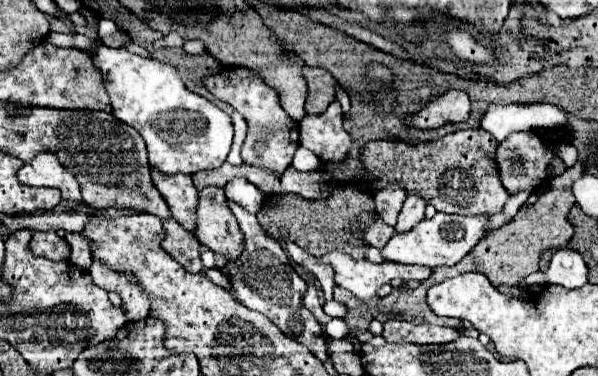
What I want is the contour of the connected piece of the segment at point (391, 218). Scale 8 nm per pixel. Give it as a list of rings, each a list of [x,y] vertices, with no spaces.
[[[390,183],[384,189],[374,191],[374,203],[376,203],[376,213],[388,223],[388,225],[396,225],[398,213],[402,209],[406,197],[406,189],[402,183]]]

